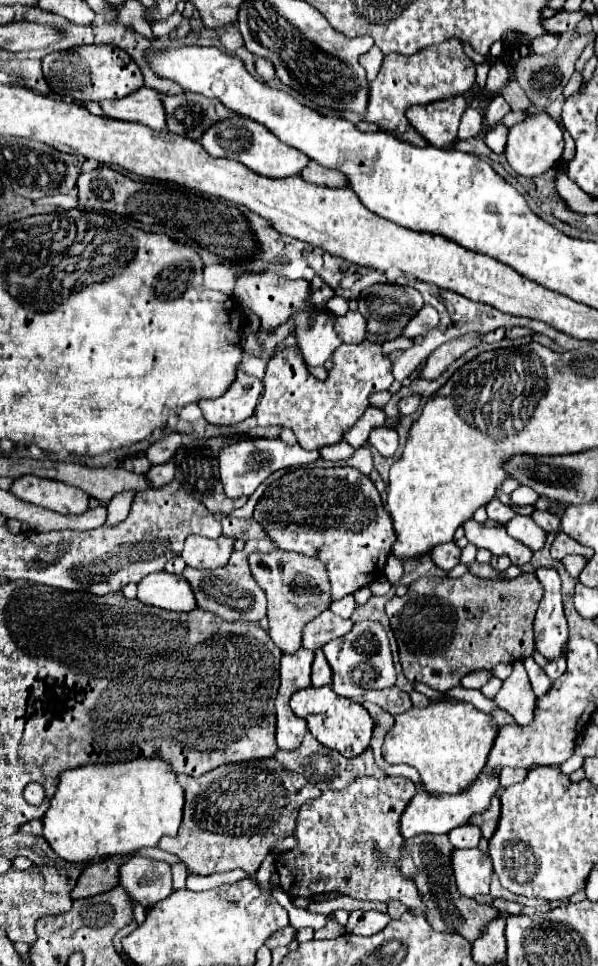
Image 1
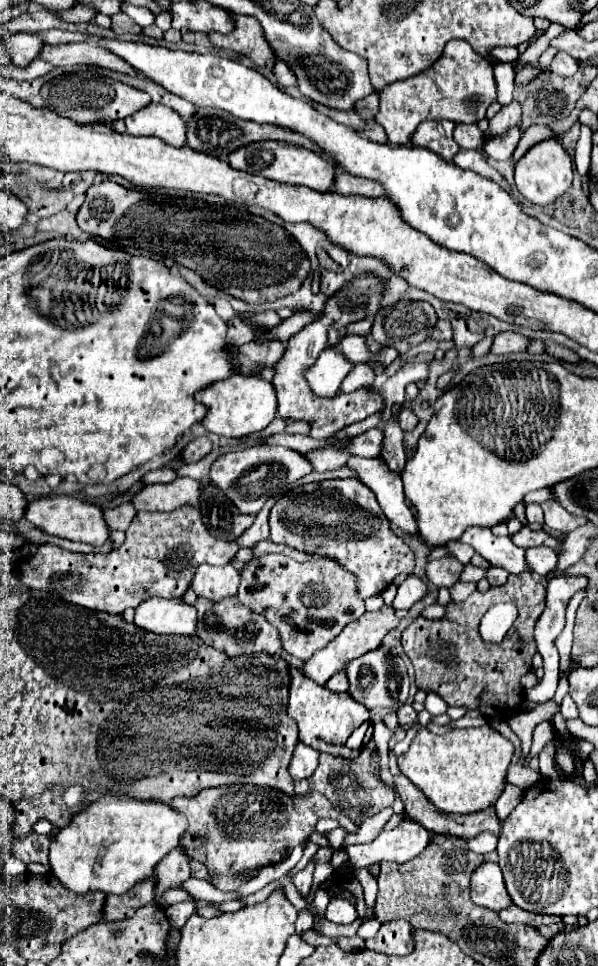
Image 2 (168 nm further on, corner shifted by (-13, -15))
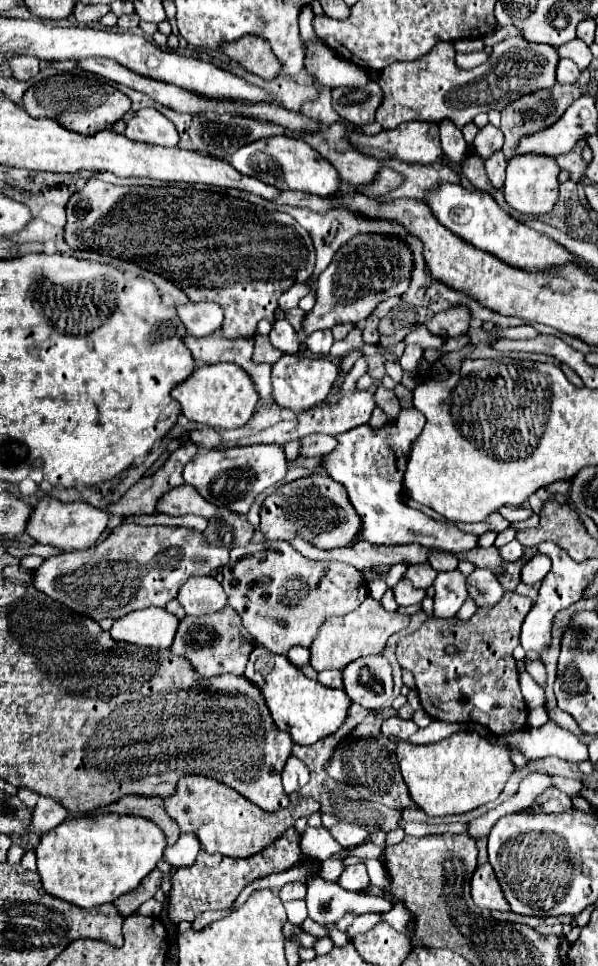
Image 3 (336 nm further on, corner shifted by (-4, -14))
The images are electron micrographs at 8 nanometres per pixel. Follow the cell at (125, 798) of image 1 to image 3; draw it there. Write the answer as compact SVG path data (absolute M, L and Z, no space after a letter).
M101 813L65 819L41 835L41 843L35 849L37 873L49 895L83 909L93 909L137 889L141 879L157 867L165 847L163 829L139 815Z

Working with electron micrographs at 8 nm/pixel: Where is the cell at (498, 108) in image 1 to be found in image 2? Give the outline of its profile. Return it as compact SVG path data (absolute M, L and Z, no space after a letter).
M516 126L516 128L510 128L504 136L498 136L496 140L488 140L484 146L484 152L494 160L510 160L518 140L520 140L520 128Z

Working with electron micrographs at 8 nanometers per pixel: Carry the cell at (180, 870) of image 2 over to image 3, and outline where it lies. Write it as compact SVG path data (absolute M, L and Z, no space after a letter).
M185 833L185 835L181 835L181 837L177 839L175 845L171 845L171 847L165 849L163 859L165 859L171 867L175 867L175 869L179 869L179 867L189 867L189 865L193 865L193 861L195 861L199 849L201 849L201 847L199 847L199 841L195 839L195 835Z

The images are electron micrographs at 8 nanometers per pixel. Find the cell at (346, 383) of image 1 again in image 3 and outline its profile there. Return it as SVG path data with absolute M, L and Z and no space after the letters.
M357 235L347 241L331 265L319 275L315 287L315 305L301 321L301 341L305 341L317 329L331 329L339 323L365 321L377 303L397 297L407 291L411 277L411 253L395 239L383 239L379 235Z

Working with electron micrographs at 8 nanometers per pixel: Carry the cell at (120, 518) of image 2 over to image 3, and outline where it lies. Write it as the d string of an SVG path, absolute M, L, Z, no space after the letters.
M187 441L183 447L179 447L167 463L151 477L143 477L139 483L135 483L117 503L111 503L107 507L113 521L131 515L131 513L155 513L157 499L171 491L173 487L183 485L183 465L187 465L197 455L197 447Z

